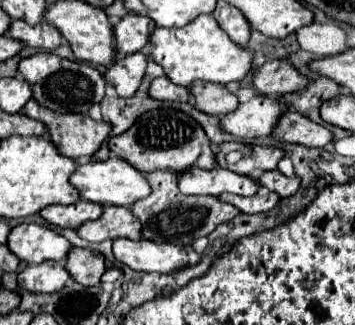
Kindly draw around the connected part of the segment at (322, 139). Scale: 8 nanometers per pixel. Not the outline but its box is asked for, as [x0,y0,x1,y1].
[272,111,332,147]

